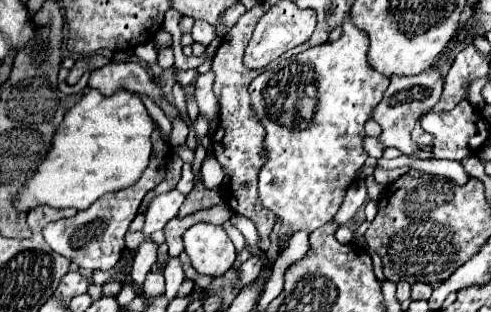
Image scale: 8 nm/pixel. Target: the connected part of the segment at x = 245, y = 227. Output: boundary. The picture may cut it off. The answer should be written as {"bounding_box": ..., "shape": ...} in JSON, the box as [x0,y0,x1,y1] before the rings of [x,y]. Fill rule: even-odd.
{"bounding_box":[231,213,259,249],"shape":[[[233,213],[233,217],[231,217],[231,225],[233,225],[233,227],[237,227],[237,229],[243,233],[243,237],[245,237],[247,245],[251,245],[253,249],[257,247],[257,243],[259,243],[259,233],[257,233],[257,229],[255,229],[255,225],[253,225],[253,221],[251,221],[251,219],[247,219],[247,217],[243,217],[243,215]]]}

